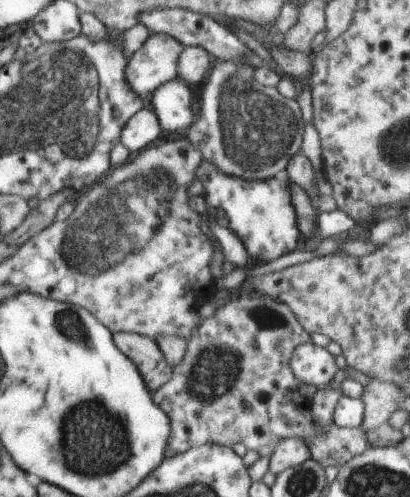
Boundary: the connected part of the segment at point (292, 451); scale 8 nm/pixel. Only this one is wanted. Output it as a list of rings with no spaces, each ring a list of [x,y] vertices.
[[[284,439],[274,449],[274,453],[268,458],[268,471],[274,475],[286,471],[314,455],[307,448],[307,444],[295,439]]]

